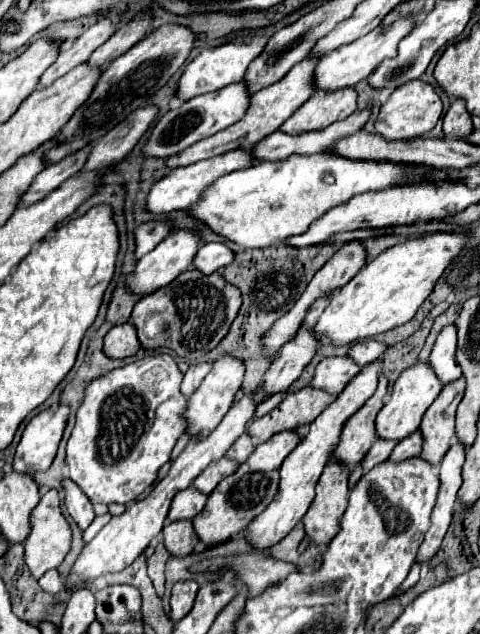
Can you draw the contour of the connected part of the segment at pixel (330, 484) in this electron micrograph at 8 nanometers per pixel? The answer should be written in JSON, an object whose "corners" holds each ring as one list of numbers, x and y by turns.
{"corners":[[330,459,316,485,316,499,312,501,302,521,306,535,318,545,330,543,332,535,338,531,338,519,350,493,348,473,348,467,340,465,336,459]]}

